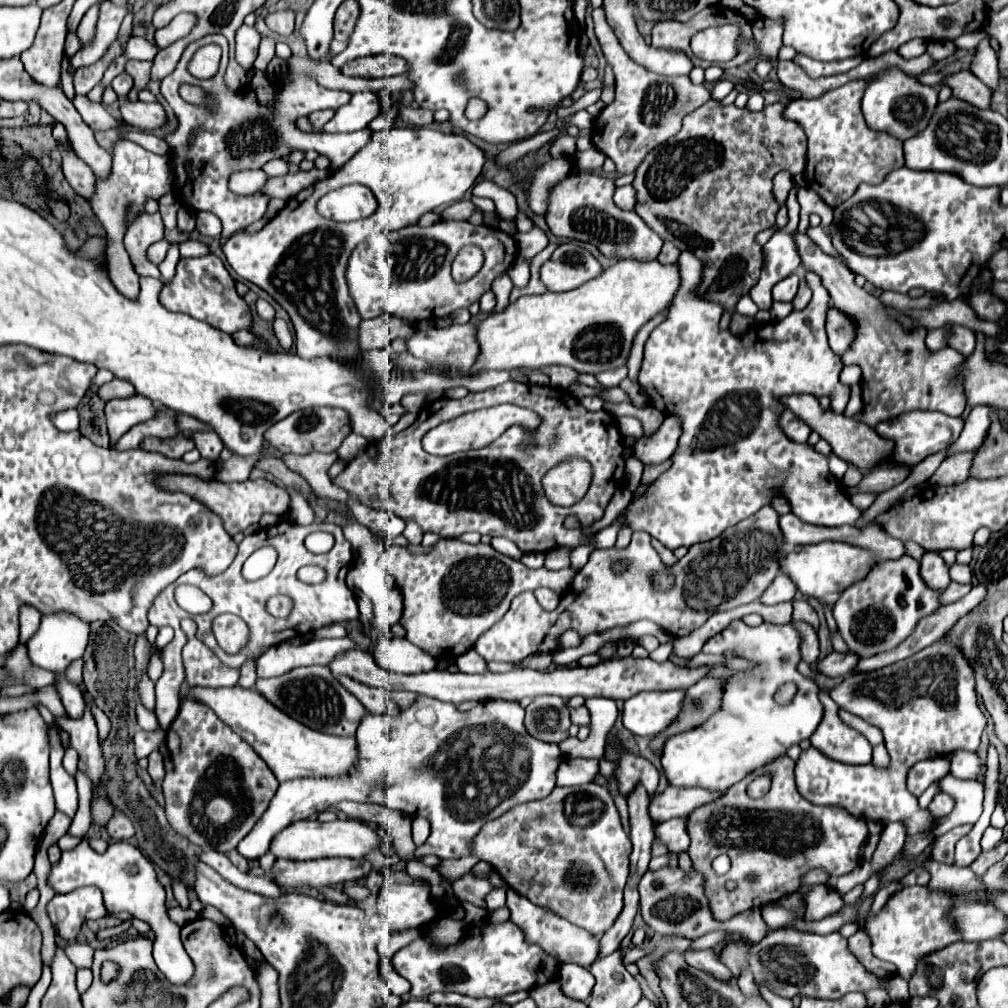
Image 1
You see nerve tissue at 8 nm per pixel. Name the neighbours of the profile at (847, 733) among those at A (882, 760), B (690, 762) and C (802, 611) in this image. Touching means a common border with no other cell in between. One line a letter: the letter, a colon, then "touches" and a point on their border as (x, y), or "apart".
A: touches (872, 756)
B: touches (823, 714)
C: apart

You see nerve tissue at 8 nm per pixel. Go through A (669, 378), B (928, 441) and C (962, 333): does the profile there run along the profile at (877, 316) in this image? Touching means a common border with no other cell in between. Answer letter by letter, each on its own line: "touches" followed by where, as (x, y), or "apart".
A: touches (823, 285)
B: touches (916, 410)
C: touches (957, 350)

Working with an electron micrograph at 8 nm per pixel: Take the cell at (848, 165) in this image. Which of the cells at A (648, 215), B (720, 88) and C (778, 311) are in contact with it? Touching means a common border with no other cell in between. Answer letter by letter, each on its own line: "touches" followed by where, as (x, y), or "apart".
A: touches (804, 133)
B: apart
C: apart

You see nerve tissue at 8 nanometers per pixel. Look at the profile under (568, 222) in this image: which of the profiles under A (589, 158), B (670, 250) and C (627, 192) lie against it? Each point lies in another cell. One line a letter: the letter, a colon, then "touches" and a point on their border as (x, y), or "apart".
A: touches (590, 169)
B: touches (660, 248)
C: touches (617, 205)

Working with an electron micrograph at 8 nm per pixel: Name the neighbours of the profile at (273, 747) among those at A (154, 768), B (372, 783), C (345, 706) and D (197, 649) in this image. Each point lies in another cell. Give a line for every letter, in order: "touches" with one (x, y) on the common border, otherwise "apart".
A: apart
B: touches (328, 777)
C: touches (298, 720)
D: touches (212, 687)

